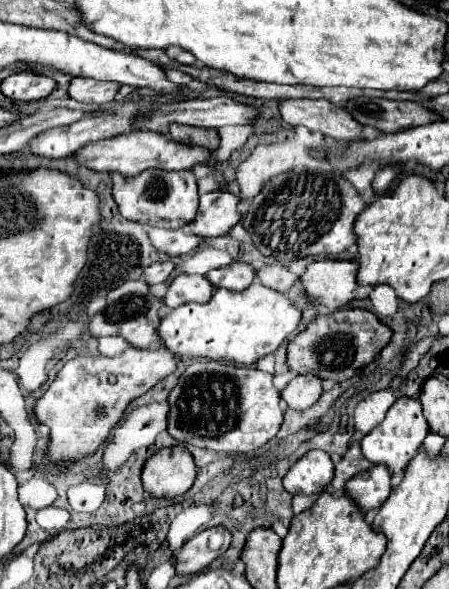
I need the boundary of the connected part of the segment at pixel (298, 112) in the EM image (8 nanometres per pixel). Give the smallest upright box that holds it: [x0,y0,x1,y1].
[280,99,364,143]

